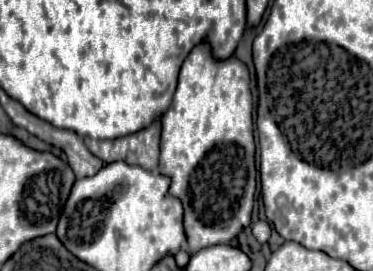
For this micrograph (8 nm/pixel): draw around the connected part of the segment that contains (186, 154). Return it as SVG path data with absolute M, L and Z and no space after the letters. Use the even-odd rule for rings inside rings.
M208 41L198 43L182 63L178 87L170 109L161 118L160 173L172 179L170 195L184 203L186 211L186 249L196 253L204 247L228 243L250 225L256 193L256 163L252 135L252 95L250 73L238 57L216 59Z

